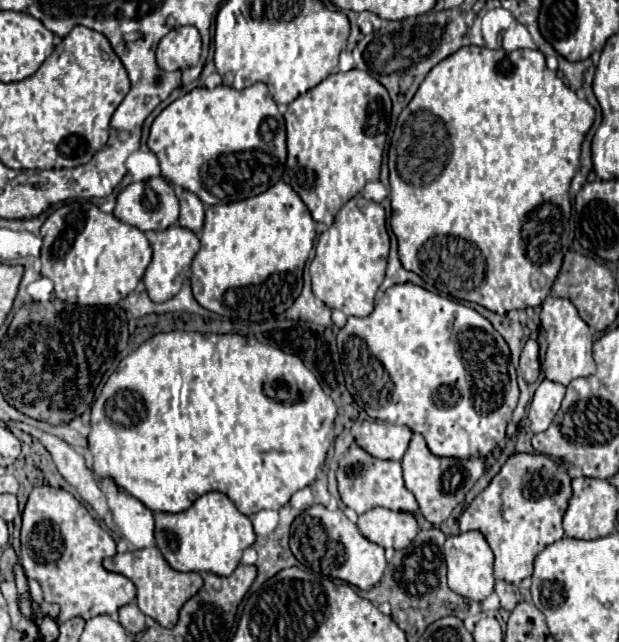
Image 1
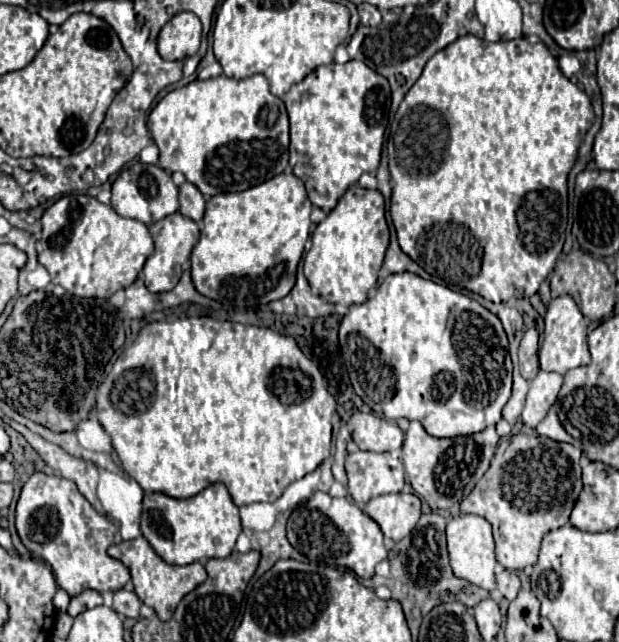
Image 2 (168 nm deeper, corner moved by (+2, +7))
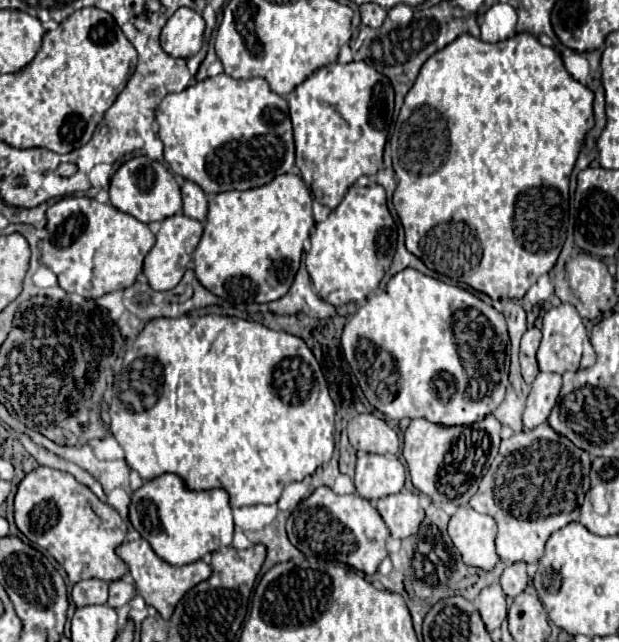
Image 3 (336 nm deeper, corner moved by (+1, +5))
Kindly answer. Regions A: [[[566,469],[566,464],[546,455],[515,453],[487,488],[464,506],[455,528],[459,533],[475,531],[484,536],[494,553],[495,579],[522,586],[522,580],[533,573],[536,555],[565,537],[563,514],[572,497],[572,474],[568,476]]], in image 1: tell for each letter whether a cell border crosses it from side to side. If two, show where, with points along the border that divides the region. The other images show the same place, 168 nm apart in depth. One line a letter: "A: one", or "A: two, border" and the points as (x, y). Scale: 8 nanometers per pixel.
A: one

